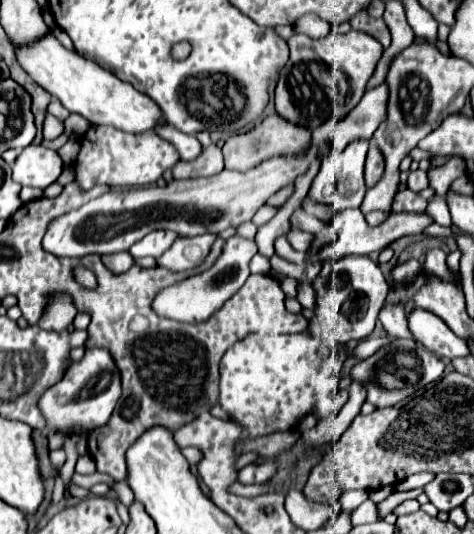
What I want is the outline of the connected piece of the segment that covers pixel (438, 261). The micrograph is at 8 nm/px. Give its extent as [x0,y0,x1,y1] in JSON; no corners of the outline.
[424,248,454,282]

